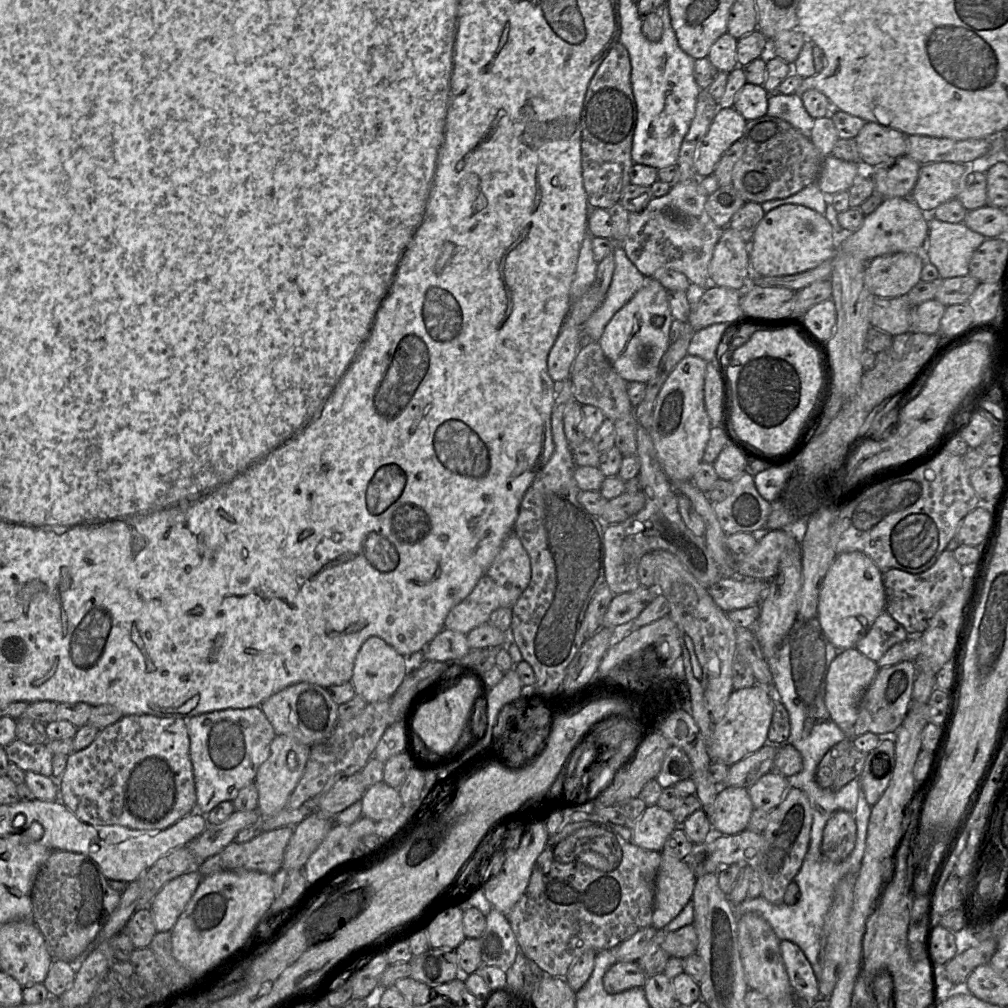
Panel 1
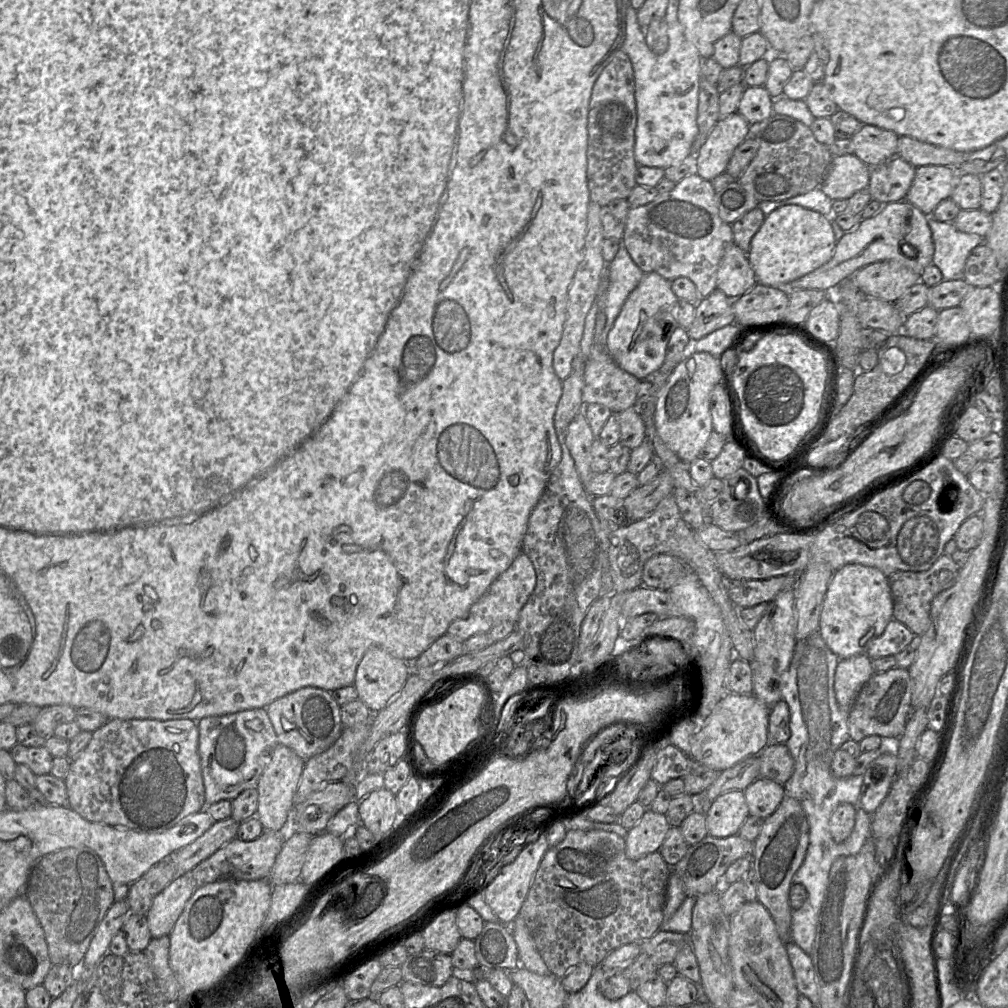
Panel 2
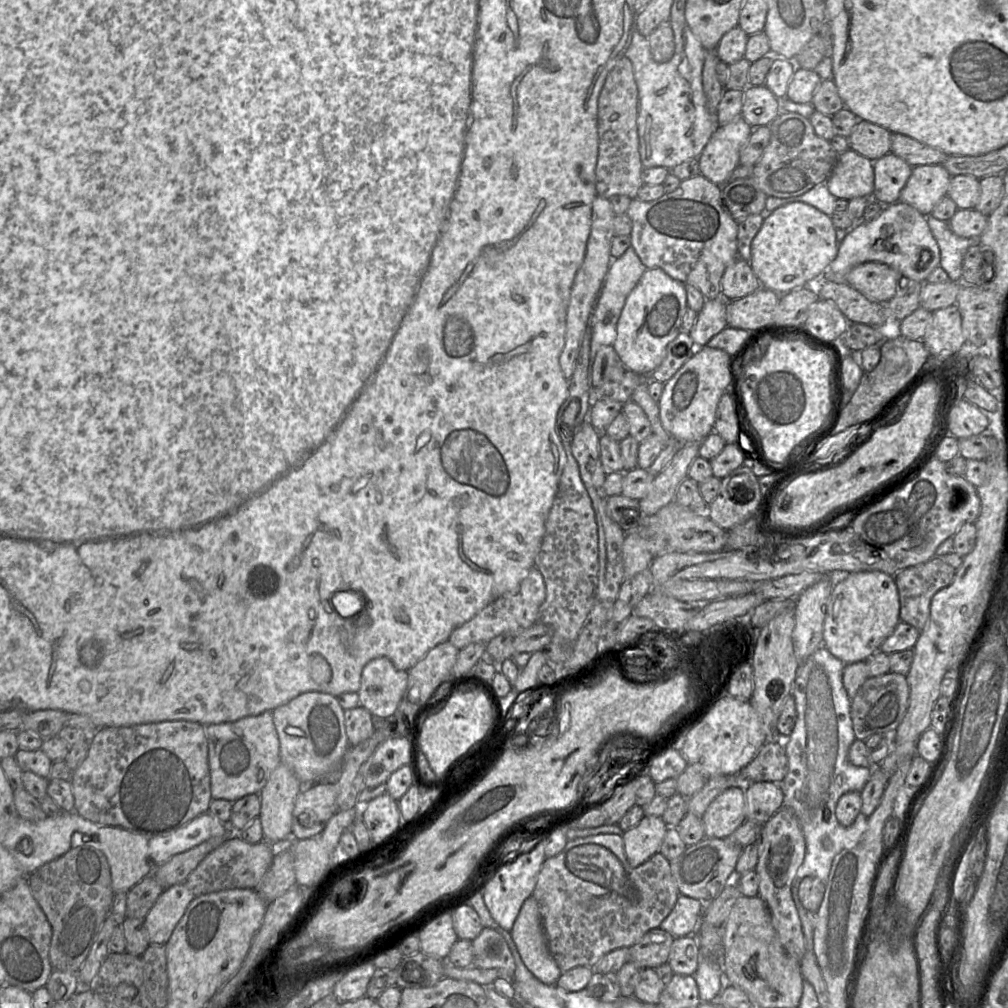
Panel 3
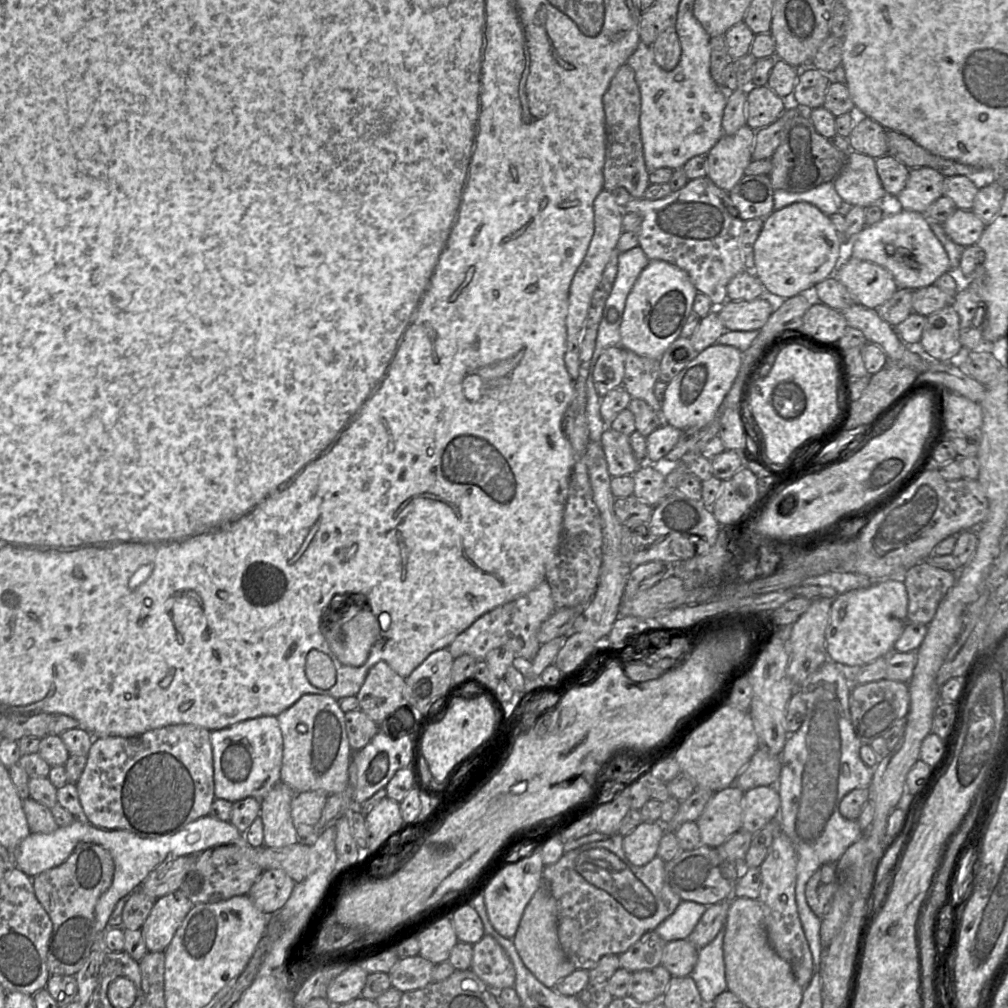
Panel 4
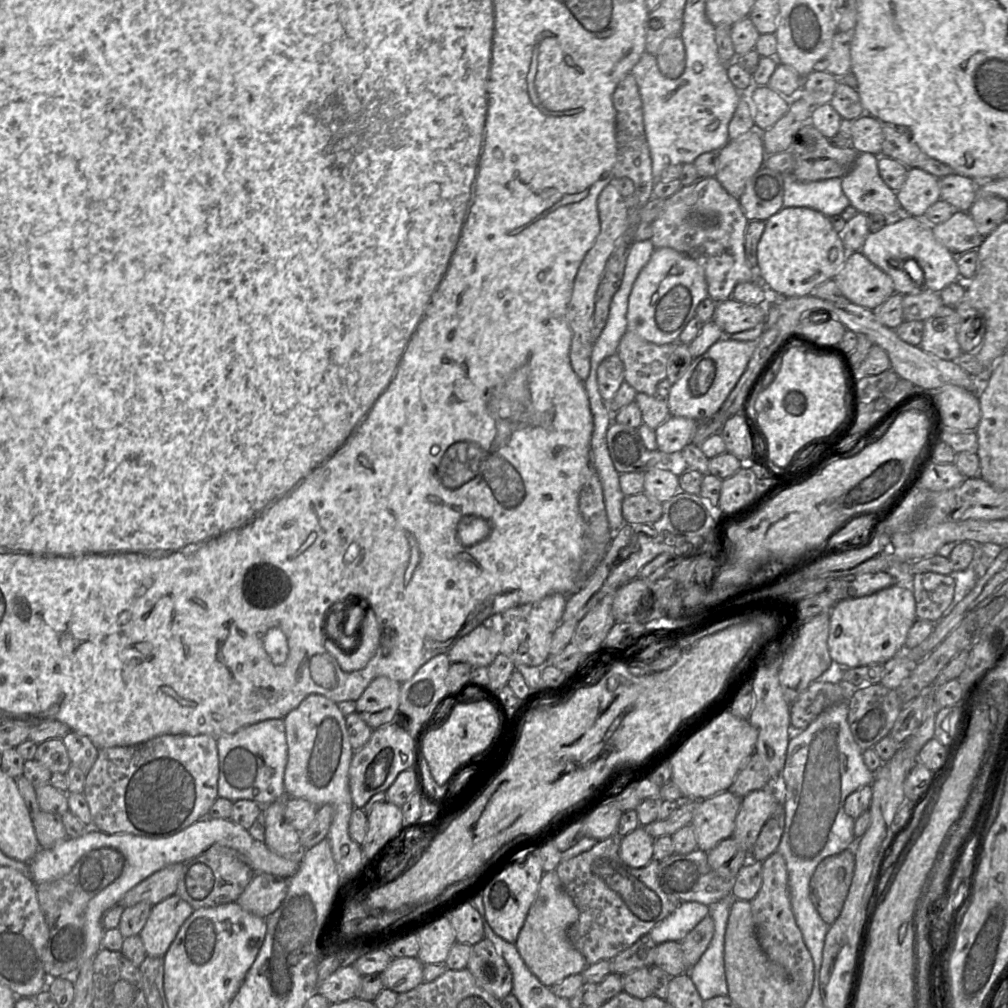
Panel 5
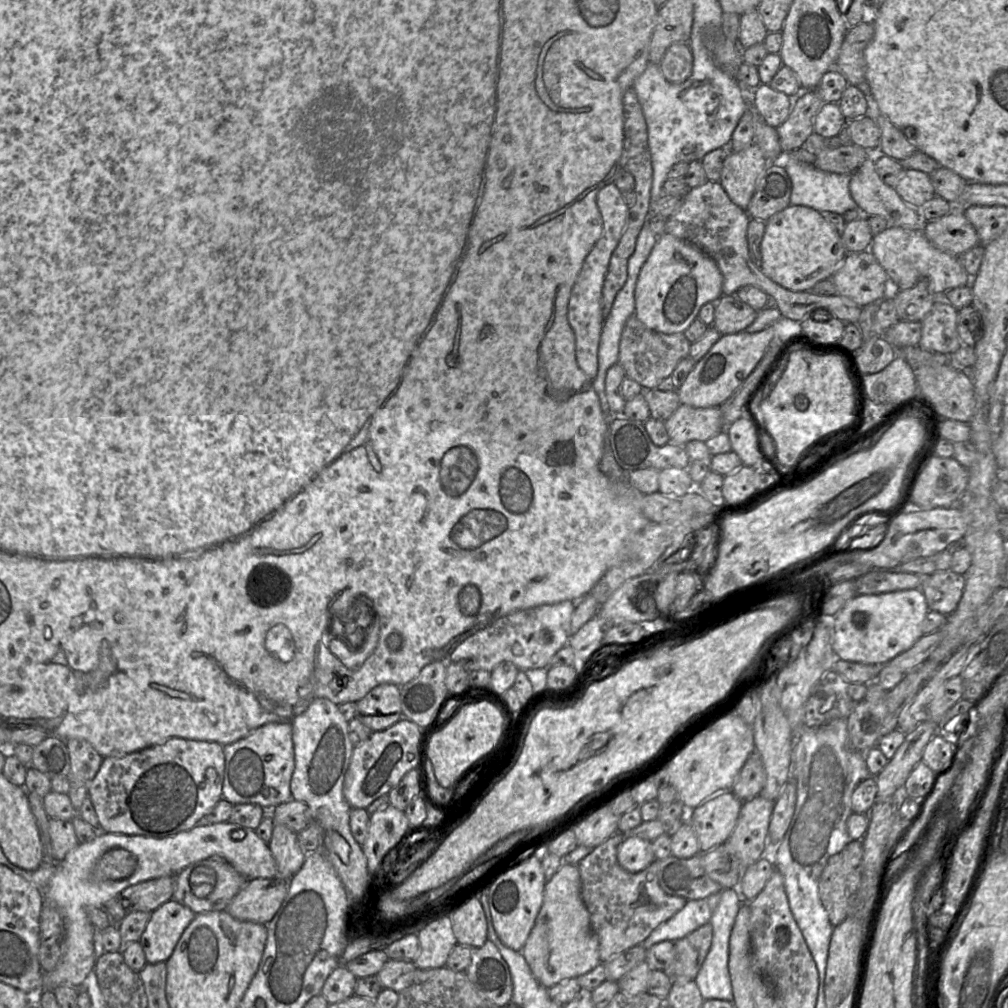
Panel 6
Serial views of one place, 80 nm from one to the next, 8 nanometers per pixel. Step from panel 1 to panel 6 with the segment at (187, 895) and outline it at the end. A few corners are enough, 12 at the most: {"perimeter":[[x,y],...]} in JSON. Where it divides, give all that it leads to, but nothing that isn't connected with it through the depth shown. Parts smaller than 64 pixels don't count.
{"perimeter":[[174,899],[151,912],[139,940],[166,962],[195,916]]}

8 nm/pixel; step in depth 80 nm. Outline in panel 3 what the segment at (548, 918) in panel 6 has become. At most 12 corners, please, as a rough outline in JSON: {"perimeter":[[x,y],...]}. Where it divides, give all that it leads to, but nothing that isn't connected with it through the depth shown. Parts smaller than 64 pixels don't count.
{"perimeter":[[524,902],[509,933],[527,969],[556,985],[539,906]]}

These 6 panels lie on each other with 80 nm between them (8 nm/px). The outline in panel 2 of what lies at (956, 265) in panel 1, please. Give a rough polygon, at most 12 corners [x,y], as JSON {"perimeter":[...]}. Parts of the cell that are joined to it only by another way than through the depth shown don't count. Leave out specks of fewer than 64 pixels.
{"perimeter":[[928,217],[932,263],[944,280],[964,279],[984,237]]}

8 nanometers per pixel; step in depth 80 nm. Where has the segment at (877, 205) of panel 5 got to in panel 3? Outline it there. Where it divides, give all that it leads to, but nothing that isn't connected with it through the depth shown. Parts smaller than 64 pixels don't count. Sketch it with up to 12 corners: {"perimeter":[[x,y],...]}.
{"perimeter":[[849,148],[825,184],[837,199],[872,197],[873,161]]}

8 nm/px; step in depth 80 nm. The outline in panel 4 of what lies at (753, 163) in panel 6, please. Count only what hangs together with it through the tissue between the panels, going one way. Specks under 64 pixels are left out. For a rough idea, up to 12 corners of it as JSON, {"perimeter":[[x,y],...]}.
{"perimeter":[[756,130],[723,134],[707,153],[707,175],[729,192],[752,159]]}

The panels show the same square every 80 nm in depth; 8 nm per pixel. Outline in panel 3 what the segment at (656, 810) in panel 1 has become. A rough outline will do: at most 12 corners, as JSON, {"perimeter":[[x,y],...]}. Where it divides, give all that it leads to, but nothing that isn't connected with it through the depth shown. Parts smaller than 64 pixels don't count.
{"perimeter":[[644,816],[624,831],[624,852],[637,867],[659,852],[668,828]]}

